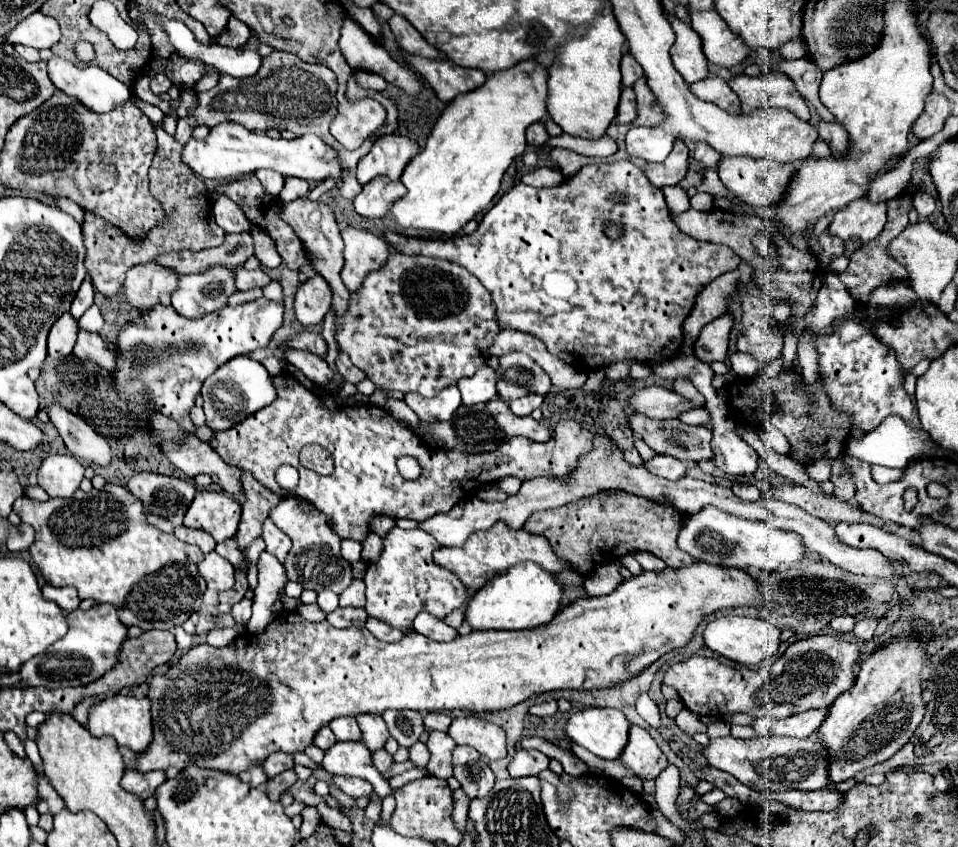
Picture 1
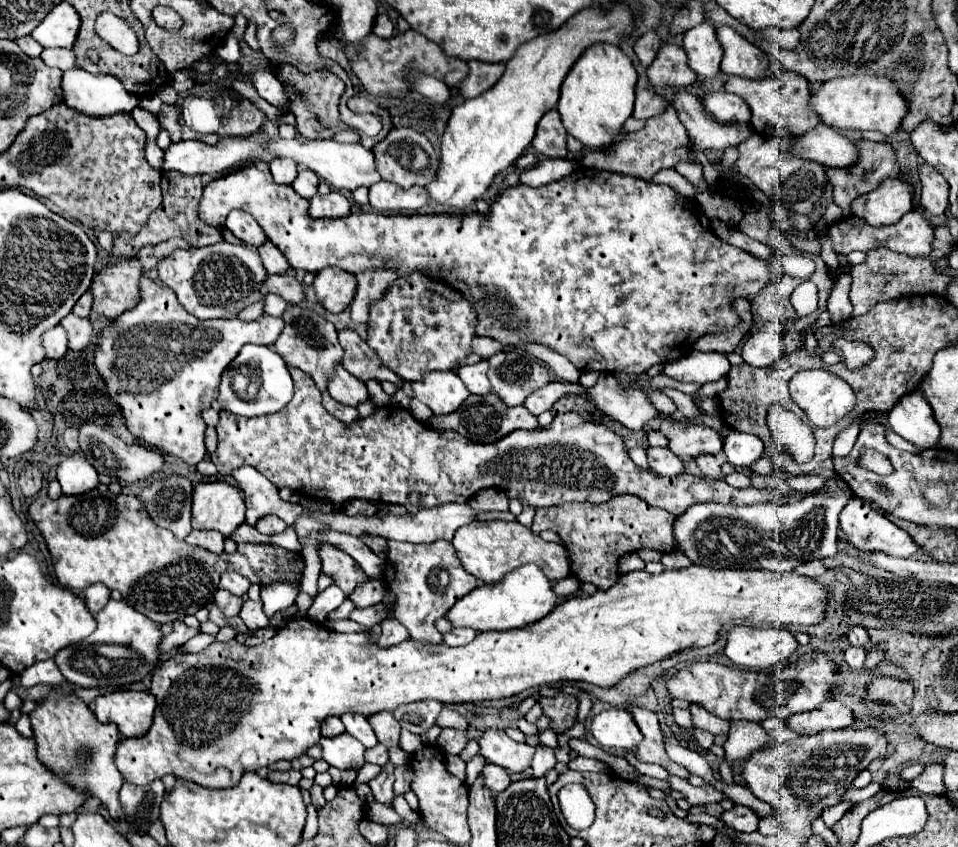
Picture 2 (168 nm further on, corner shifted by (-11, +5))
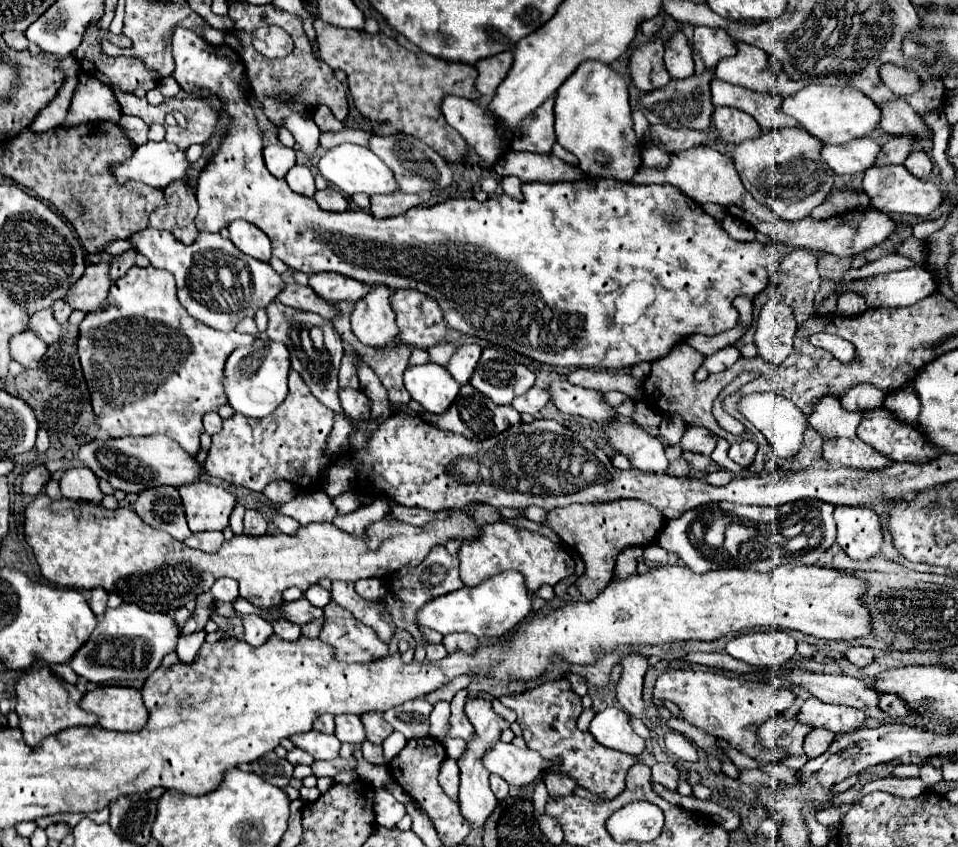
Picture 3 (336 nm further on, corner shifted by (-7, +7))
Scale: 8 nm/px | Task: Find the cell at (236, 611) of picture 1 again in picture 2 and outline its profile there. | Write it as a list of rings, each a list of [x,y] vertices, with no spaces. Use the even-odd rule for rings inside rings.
[[[245,601],[243,607],[241,607],[239,617],[243,619],[243,623],[245,623],[251,631],[269,627],[269,619],[265,617],[265,613],[263,613],[263,605],[261,605],[259,601]]]

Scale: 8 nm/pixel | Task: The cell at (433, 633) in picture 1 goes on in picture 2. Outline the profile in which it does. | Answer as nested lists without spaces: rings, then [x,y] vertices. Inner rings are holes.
[[[455,627],[455,629],[451,629],[447,635],[443,635],[443,641],[445,641],[445,645],[449,645],[449,647],[461,647],[461,645],[471,643],[475,637],[477,637],[477,631],[473,631],[473,629]]]

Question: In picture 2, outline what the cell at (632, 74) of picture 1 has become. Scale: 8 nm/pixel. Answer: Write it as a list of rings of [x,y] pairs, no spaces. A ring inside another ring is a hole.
[[[647,31],[647,33],[643,33],[643,35],[637,39],[637,43],[635,43],[635,53],[637,53],[641,65],[649,67],[649,65],[653,63],[653,59],[657,57],[657,51],[659,51],[659,47],[661,47],[661,43],[663,43],[663,41],[661,41],[661,37],[657,35],[657,31]]]

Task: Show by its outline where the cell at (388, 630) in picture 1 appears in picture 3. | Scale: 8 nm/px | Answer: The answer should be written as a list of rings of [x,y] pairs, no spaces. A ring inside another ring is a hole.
[[[335,601],[325,607],[325,627],[319,639],[323,643],[331,643],[335,647],[337,659],[347,663],[373,661],[389,653],[387,643],[383,643],[375,631],[371,631],[371,627],[359,623]]]

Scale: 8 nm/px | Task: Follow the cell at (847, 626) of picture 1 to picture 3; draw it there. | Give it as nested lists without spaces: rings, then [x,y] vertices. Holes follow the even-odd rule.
[[[859,645],[859,647],[849,647],[849,649],[845,651],[845,657],[847,657],[853,665],[857,665],[857,667],[865,667],[865,665],[869,665],[869,663],[877,657],[877,649],[863,647],[863,645]]]

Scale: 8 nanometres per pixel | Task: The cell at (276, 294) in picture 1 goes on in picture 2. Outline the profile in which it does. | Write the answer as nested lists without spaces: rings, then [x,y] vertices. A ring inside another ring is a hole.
[[[271,293],[265,297],[265,305],[263,305],[263,313],[265,313],[265,315],[279,317],[283,309],[287,309],[287,303],[283,303],[281,297],[275,297],[275,295],[271,295]]]

